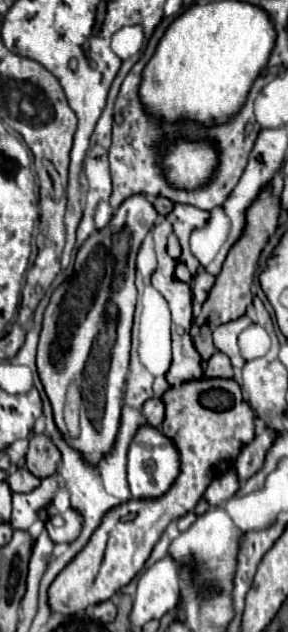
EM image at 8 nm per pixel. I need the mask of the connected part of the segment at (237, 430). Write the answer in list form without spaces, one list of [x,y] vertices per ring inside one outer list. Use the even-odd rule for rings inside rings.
[[[200,378],[200,380],[192,380],[186,382],[178,388],[170,388],[168,392],[164,392],[162,396],[164,408],[166,408],[166,418],[162,422],[162,434],[166,438],[172,440],[172,444],[178,450],[180,456],[180,474],[174,480],[174,484],[170,486],[170,490],[158,498],[142,498],[142,500],[128,500],[116,508],[112,508],[106,514],[106,520],[102,520],[102,524],[98,526],[98,532],[94,532],[94,536],[90,536],[90,544],[86,544],[78,556],[58,574],[58,578],[52,582],[48,598],[50,598],[50,606],[52,612],[60,612],[60,614],[76,614],[80,610],[86,610],[92,604],[110,600],[122,586],[126,586],[142,568],[144,562],[150,558],[152,548],[156,546],[156,542],[160,540],[162,532],[166,530],[166,526],[172,520],[182,518],[186,512],[192,512],[194,506],[198,504],[198,500],[204,496],[204,490],[208,488],[208,484],[222,476],[222,472],[228,472],[234,462],[236,456],[240,454],[240,450],[252,442],[254,438],[254,412],[250,408],[250,404],[244,400],[240,386],[234,380],[222,380],[222,378]],[[214,388],[222,388],[224,390],[224,412],[216,412],[210,408],[200,406],[198,396],[204,390],[214,390]]]

